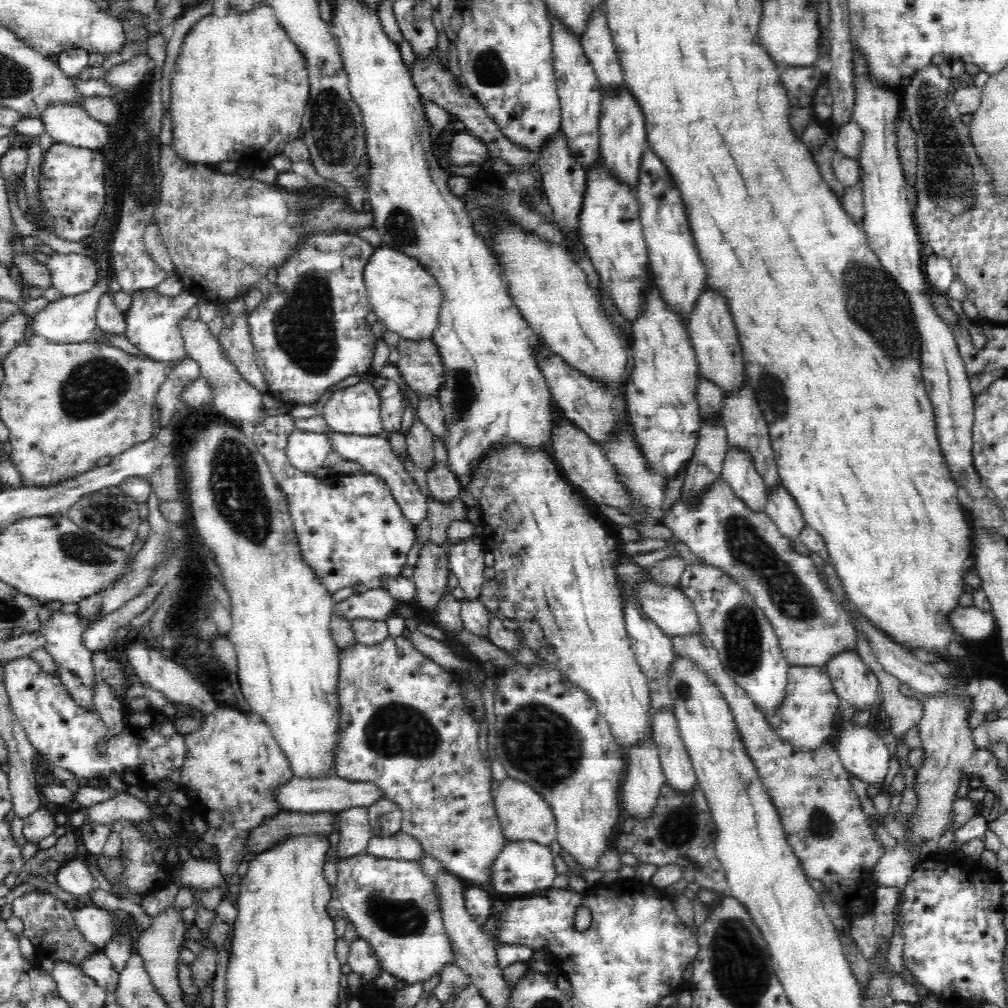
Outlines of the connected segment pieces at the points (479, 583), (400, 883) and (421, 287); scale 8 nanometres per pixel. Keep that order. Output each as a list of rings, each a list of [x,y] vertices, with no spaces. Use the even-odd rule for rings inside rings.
[[[472,537],[466,542],[460,542],[457,546],[447,549],[447,558],[451,572],[458,579],[458,586],[464,593],[464,599],[476,600],[481,593],[485,581],[484,554],[486,548],[480,537]]]
[[[358,853],[341,859],[337,876],[340,906],[336,912],[343,914],[356,936],[373,948],[378,965],[396,981],[404,982],[404,986],[423,984],[432,976],[440,976],[446,965],[456,962],[442,919],[438,889],[418,861]]]
[[[381,243],[362,272],[369,294],[370,310],[377,320],[384,322],[387,330],[396,332],[401,339],[418,341],[431,339],[437,327],[442,293],[436,279],[411,256]]]

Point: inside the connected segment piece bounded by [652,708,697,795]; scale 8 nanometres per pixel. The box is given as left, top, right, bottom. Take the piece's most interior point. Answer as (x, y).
(678, 773)

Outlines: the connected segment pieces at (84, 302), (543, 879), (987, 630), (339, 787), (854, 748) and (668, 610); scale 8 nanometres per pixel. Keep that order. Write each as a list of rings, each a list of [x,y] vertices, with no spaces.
[[[100,278],[90,290],[71,297],[61,297],[50,301],[36,315],[33,316],[34,332],[56,344],[80,344],[93,338],[94,330],[97,329],[96,306],[100,294],[107,292],[108,280]]]
[[[506,841],[490,866],[494,891],[508,899],[524,898],[534,894],[543,894],[552,889],[552,883],[558,874],[554,867],[550,847],[542,846],[534,841]]]
[[[976,605],[958,607],[948,620],[955,632],[962,634],[970,643],[979,644],[996,636],[997,624],[991,610],[982,610]]]
[[[332,775],[321,779],[302,779],[293,776],[285,785],[277,788],[275,798],[284,811],[341,813],[348,809],[367,809],[380,799],[384,799],[384,796],[374,783],[353,783],[350,780],[340,778],[338,775]]]
[[[850,722],[838,732],[838,746],[835,747],[843,767],[858,780],[882,786],[888,772],[891,755],[876,728],[852,726]]]
[[[644,582],[634,590],[639,606],[647,617],[662,629],[667,637],[689,637],[704,635],[697,612],[690,599],[676,587]]]

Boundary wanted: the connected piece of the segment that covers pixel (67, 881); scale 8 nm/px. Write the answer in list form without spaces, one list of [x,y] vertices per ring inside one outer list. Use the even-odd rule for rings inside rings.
[[[78,857],[66,860],[56,874],[55,882],[57,886],[68,892],[84,899],[92,889],[92,874],[88,871],[87,863]]]

